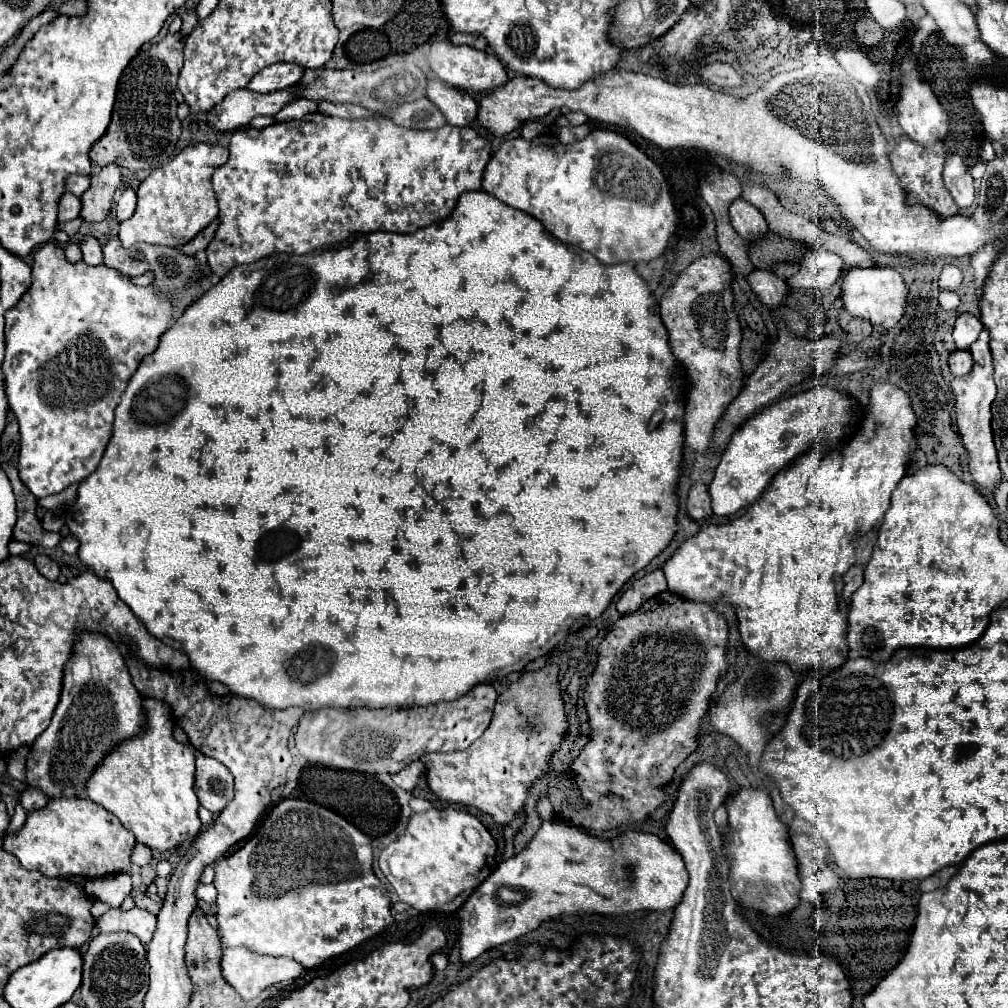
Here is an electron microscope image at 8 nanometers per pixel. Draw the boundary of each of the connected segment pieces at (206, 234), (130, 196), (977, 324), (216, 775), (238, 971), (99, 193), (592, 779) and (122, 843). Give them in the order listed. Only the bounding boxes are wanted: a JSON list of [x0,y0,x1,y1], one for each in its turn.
[[181,220,219,254],[115,188,137,222],[953,314,983,350],[195,754,233,814],[221,948,305,1000],[81,164,121,222],[563,592,727,830],[3,798,137,878]]

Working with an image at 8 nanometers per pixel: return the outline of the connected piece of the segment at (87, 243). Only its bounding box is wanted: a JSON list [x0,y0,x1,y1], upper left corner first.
[81,234,103,266]

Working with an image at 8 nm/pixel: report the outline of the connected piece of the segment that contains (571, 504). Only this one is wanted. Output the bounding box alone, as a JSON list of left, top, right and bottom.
[67,192,683,712]

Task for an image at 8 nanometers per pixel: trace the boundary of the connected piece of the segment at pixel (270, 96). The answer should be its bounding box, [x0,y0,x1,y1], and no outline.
[207,86,297,130]

